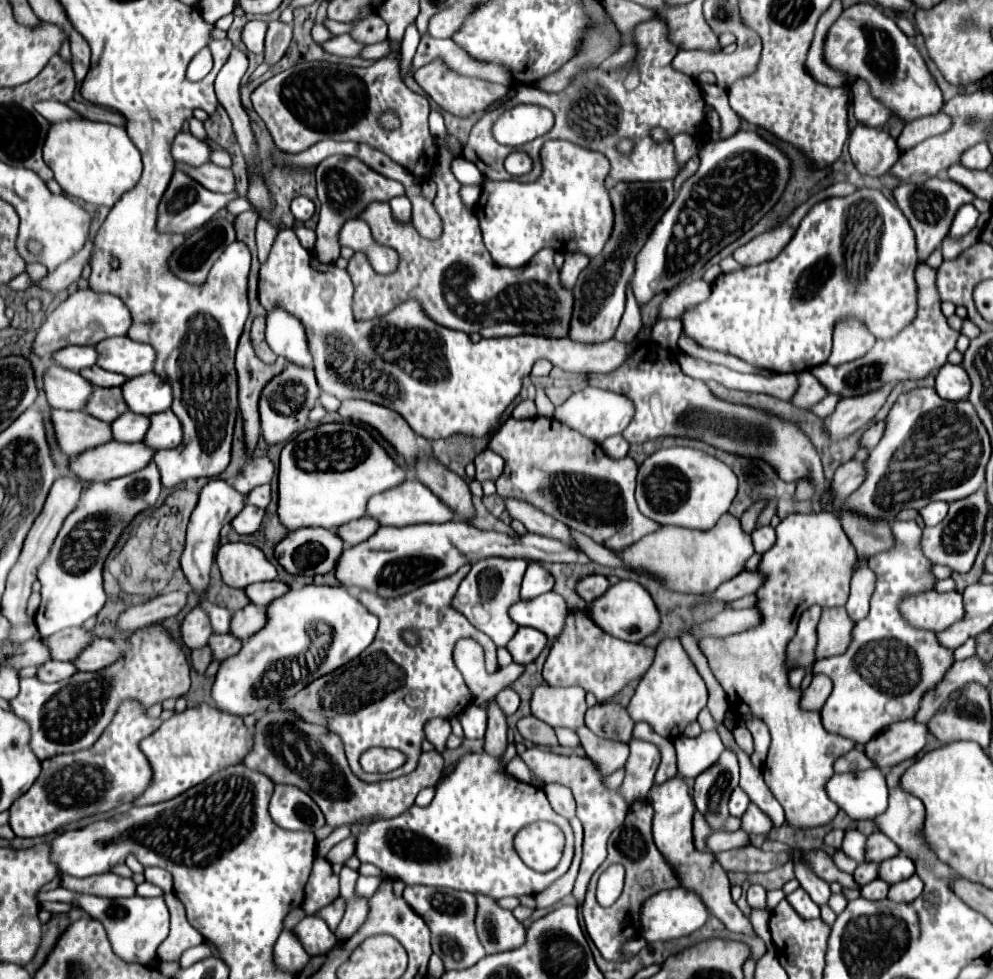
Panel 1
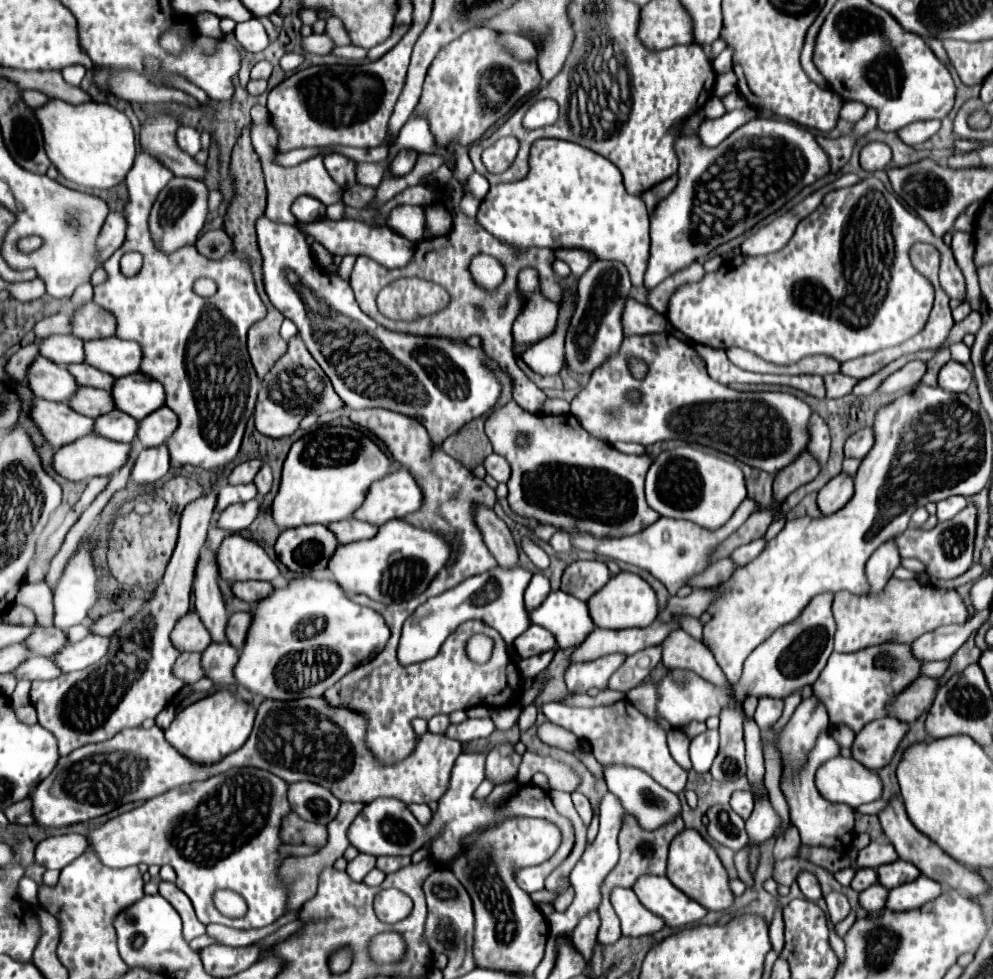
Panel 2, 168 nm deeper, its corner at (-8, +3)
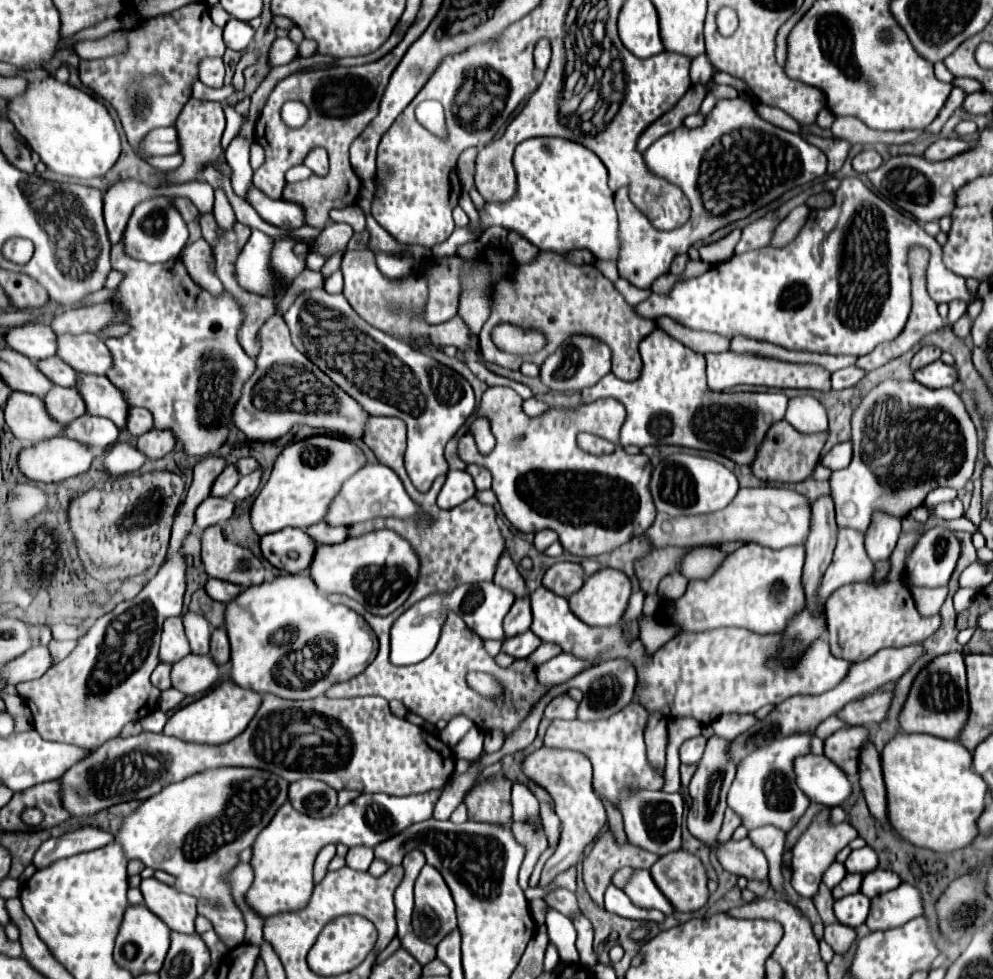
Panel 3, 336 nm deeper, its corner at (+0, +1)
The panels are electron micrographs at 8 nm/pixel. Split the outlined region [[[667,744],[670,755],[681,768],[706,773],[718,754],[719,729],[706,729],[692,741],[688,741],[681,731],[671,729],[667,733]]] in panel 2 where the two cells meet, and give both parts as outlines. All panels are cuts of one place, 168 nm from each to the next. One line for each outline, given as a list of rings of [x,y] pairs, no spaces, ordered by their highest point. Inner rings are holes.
[[[671,729],[667,733],[667,744],[669,746],[670,755],[675,762],[684,770],[691,769],[691,761],[689,757],[689,741],[681,731]]]
[[[706,729],[689,741],[691,769],[699,773],[710,771],[719,750],[719,729]]]

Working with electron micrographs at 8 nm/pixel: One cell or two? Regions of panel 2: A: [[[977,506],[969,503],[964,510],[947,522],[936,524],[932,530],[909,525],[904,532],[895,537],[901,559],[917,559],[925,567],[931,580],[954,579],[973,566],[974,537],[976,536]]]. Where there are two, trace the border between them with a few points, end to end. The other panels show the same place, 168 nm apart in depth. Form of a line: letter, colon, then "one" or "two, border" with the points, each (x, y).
A: one

